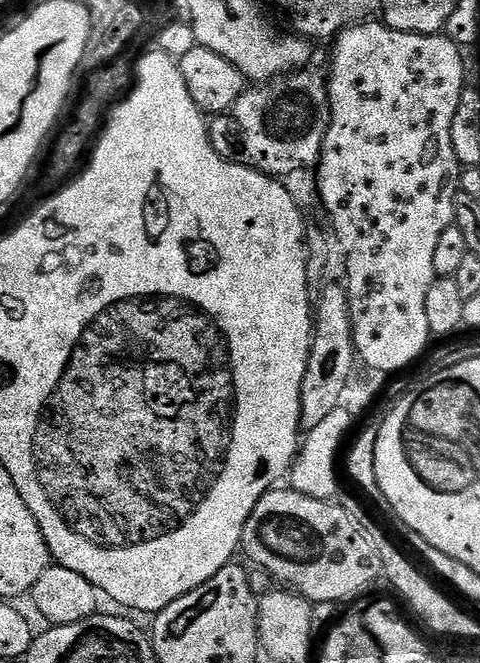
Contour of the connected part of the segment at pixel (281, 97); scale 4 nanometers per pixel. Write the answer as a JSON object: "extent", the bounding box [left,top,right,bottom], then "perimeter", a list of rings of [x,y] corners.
{"extent":[208,70,330,178],"perimeter":[[[312,70],[285,72],[282,76],[263,81],[259,86],[245,87],[230,114],[216,114],[211,117],[208,137],[213,150],[222,158],[232,160],[235,164],[241,164],[247,168],[253,168],[273,178],[292,176],[303,168],[311,169],[318,164],[322,142],[330,120],[330,102],[325,77],[315,76],[314,73],[308,71]]]}

